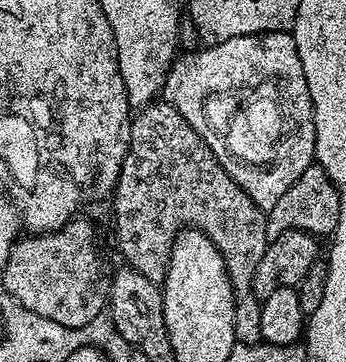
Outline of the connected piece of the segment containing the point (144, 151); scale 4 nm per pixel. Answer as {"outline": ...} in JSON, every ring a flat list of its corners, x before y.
{"outline":[[154,100,141,107,133,115,130,124,130,147,124,164,120,168,118,183,112,195,114,206,114,230,118,233,118,246,126,257,125,265,131,270,140,272,140,276,154,278,154,262,165,263,170,253,170,243,180,224,201,230,218,246,226,271,230,273,230,286,234,290,234,341,243,346,256,346,262,342,260,332,260,312,262,304,254,294,252,286,253,270,259,264,268,243,266,237,267,211,261,210,228,176,217,156,200,140,200,136,191,124,163,100]]}

